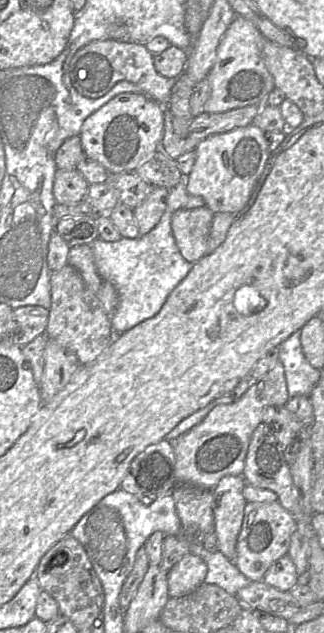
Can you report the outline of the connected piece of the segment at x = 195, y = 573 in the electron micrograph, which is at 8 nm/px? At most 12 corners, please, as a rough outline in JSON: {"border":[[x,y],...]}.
{"border":[[185,555],[168,571],[169,596],[178,598],[204,583],[201,557]]}

